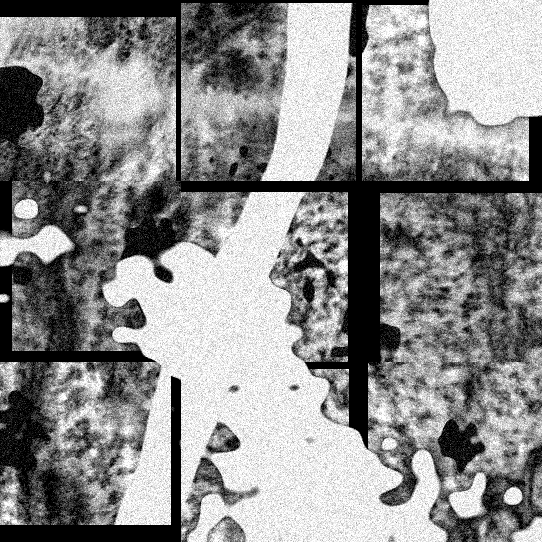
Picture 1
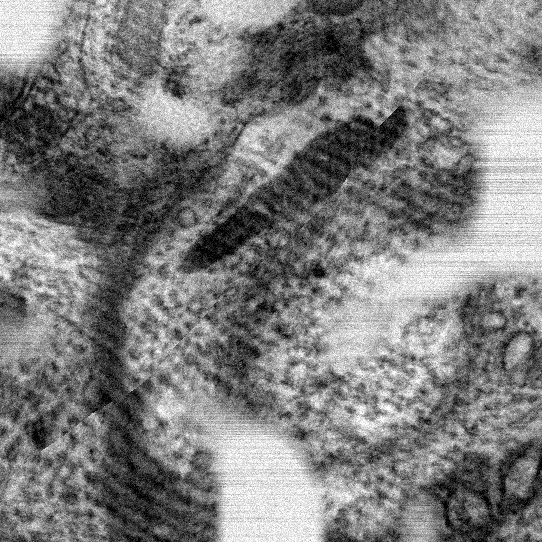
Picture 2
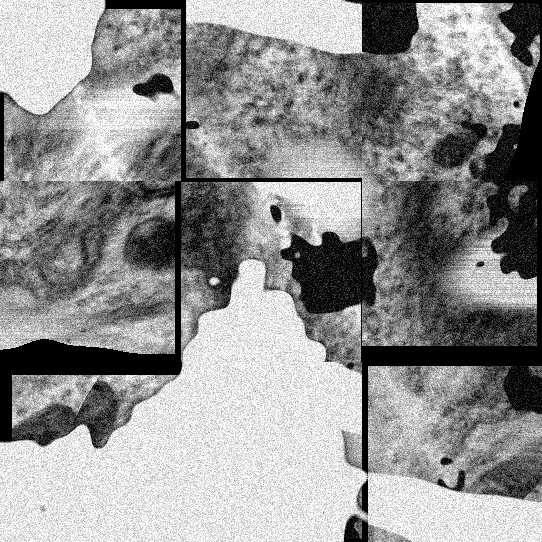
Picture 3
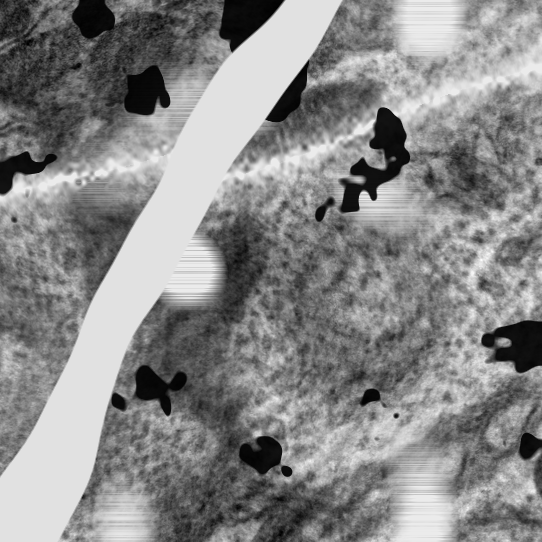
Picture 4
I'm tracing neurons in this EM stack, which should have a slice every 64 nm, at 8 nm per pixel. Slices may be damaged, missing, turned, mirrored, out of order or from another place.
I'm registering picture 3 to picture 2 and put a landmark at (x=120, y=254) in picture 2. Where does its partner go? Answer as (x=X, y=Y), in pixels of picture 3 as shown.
(x=207, y=256)

